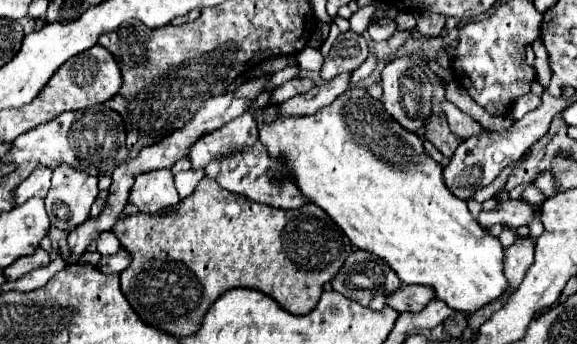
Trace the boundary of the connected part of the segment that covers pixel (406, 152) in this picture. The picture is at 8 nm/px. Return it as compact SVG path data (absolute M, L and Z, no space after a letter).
M360 86L360 88L350 88L348 92L340 94L332 104L324 106L322 110L318 110L318 112L312 114L312 116L288 116L288 118L280 118L280 116L278 116L274 122L264 122L264 110L266 110L268 106L278 106L278 104L268 102L266 106L254 110L254 118L256 118L256 122L258 122L260 142L264 144L264 148L268 150L268 154L270 154L272 158L276 158L278 162L282 162L282 164L292 172L294 184L298 186L300 194L304 194L304 198L308 198L312 204L320 206L320 208L344 230L344 234L350 238L350 242L352 242L356 248L366 250L366 252L372 252L372 254L380 256L382 260L386 260L386 262L392 266L392 270L400 276L400 280L402 280L404 284L426 284L426 286L434 286L436 298L444 300L450 308L460 310L460 312L476 312L476 310L480 310L482 306L486 306L488 302L492 302L494 298L498 298L498 296L508 288L508 284L506 284L508 280L506 280L504 272L502 272L502 250L500 250L502 244L500 244L500 240L494 238L494 236L490 236L488 232L484 232L482 226L470 216L470 210L468 210L466 202L460 200L460 198L456 198L456 196L448 190L448 186L444 184L444 176L442 176L444 166L442 166L440 162L432 160L432 158L426 154L422 138L420 138L416 132L410 132L410 130L406 130L402 124L398 124L398 122L384 110L384 106L380 104L380 100L372 98L364 86Z

